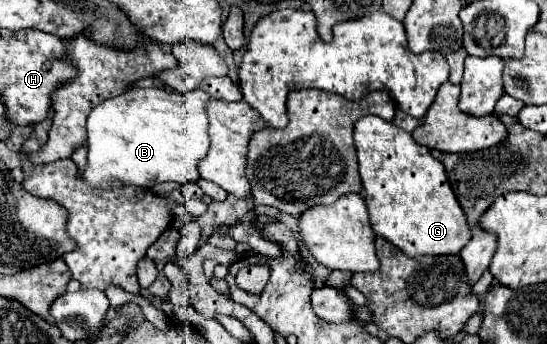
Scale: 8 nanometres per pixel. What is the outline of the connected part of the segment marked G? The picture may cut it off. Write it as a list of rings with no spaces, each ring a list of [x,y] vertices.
[[[367,115],[355,123],[355,147],[359,157],[359,175],[363,181],[363,199],[369,209],[369,219],[373,231],[385,237],[389,243],[399,247],[405,255],[459,255],[461,247],[471,239],[471,229],[467,225],[467,217],[451,191],[445,167],[437,161],[427,147],[419,145],[411,133],[395,127],[381,117]]]

